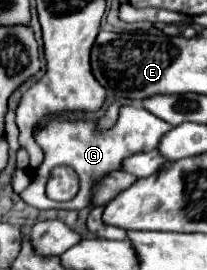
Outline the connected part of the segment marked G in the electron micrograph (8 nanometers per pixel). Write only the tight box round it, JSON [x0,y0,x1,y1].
[19,106,171,210]

